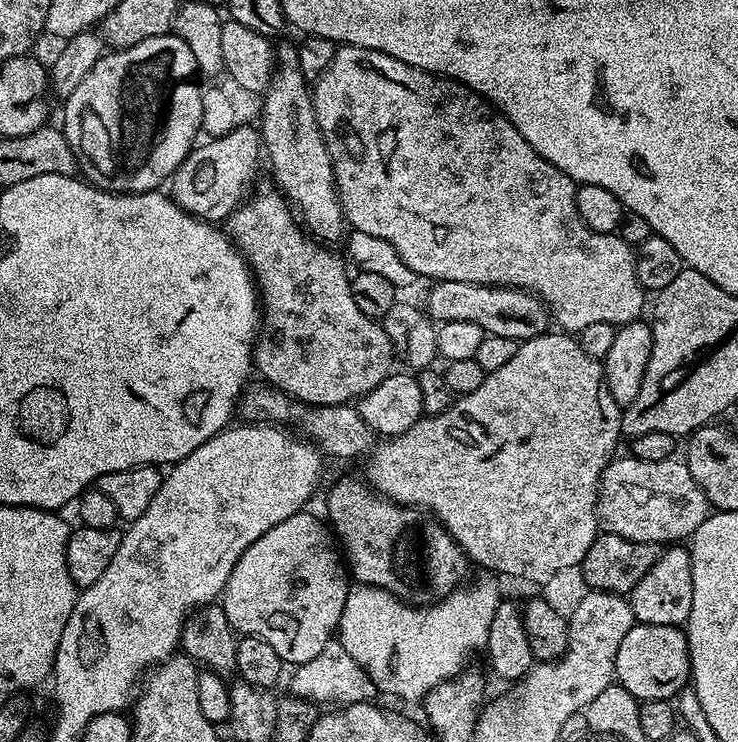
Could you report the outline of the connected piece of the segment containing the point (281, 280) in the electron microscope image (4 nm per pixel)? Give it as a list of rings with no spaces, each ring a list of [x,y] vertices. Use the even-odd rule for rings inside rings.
[[[270,186],[265,192],[251,193],[250,199],[234,209],[232,215],[226,221],[226,235],[240,255],[248,261],[249,268],[252,269],[253,277],[256,281],[259,299],[262,301],[262,327],[259,329],[256,343],[252,345],[252,358],[254,368],[257,373],[261,372],[265,376],[267,383],[271,387],[280,389],[281,392],[291,396],[293,400],[306,405],[347,405],[349,402],[359,401],[361,396],[366,395],[370,390],[374,390],[384,381],[384,379],[393,371],[394,353],[390,338],[386,338],[386,330],[383,323],[377,322],[373,317],[362,314],[358,310],[357,304],[352,297],[352,281],[350,272],[344,269],[345,261],[335,256],[331,252],[331,247],[317,242],[301,225],[294,215],[294,209],[287,199],[275,187]]]

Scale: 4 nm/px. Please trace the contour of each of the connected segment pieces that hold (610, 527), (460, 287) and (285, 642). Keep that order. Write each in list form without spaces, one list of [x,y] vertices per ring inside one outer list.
[[[631,454],[614,458],[604,467],[600,476],[600,489],[596,492],[596,519],[599,527],[610,534],[618,534],[630,542],[668,546],[673,542],[684,542],[710,515],[706,494],[694,482],[687,463],[669,458],[662,462],[646,462]]]
[[[441,280],[433,283],[428,292],[426,311],[433,321],[474,322],[490,336],[510,338],[523,342],[541,336],[550,328],[548,306],[543,304],[533,292],[524,288],[497,288],[495,284],[475,284],[474,282],[450,282]]]
[[[308,510],[299,512],[286,518],[286,522],[278,522],[278,526],[266,530],[258,542],[240,555],[222,593],[222,607],[232,628],[237,633],[262,638],[274,646],[274,654],[278,654],[278,658],[288,666],[310,662],[310,658],[315,658],[322,646],[337,635],[342,606],[346,606],[350,591],[345,561],[325,521],[310,513]]]

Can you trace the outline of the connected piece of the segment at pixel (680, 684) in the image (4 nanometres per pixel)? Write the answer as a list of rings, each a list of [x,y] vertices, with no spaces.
[[[637,622],[622,638],[616,655],[615,679],[638,702],[646,700],[671,701],[689,683],[692,659],[688,653],[688,637],[680,626],[654,626]]]

